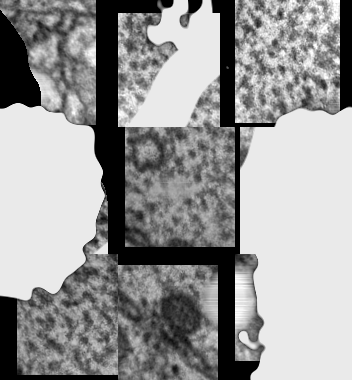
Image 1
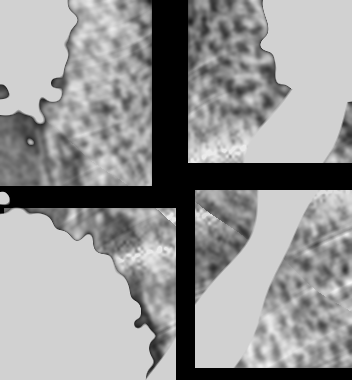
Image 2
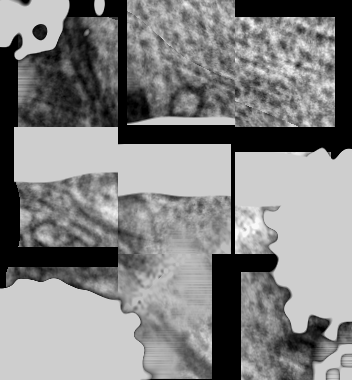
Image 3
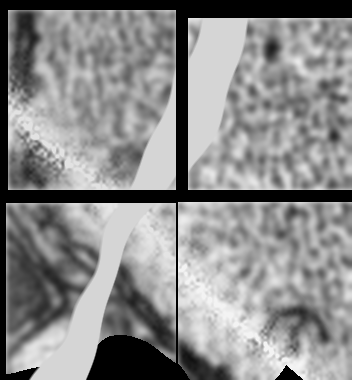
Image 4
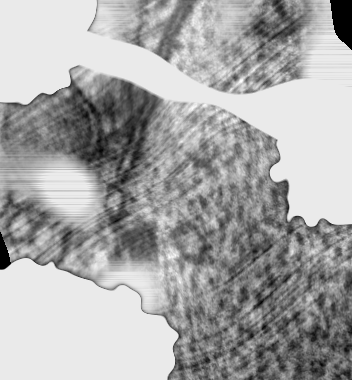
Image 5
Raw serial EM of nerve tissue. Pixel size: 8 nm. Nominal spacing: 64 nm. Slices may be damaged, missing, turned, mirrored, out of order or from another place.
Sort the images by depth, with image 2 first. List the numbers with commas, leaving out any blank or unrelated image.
2, 4, 5, 3, 1

